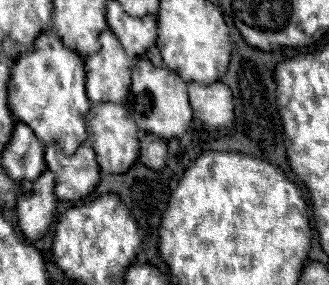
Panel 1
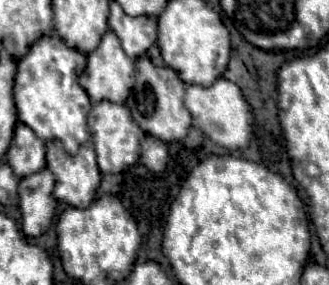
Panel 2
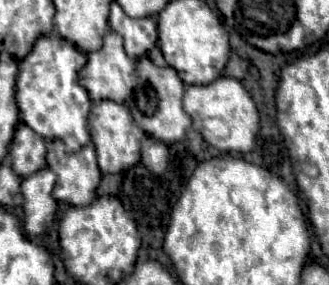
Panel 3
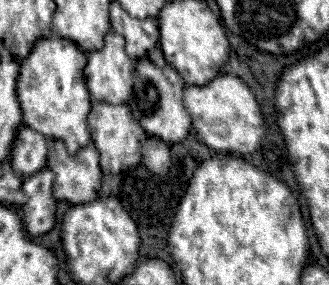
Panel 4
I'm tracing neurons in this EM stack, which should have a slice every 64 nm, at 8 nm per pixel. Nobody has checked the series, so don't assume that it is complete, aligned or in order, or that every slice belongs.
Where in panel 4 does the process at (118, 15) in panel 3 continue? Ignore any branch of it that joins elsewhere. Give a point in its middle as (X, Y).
(142, 35)

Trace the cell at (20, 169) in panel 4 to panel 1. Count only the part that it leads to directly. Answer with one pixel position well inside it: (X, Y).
(24, 158)

